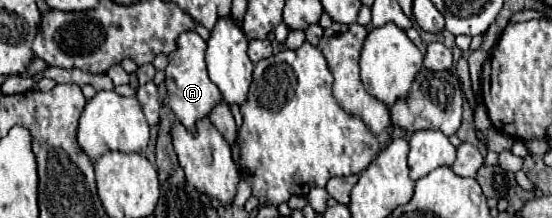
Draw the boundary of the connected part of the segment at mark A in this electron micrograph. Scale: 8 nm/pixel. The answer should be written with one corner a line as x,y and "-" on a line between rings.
182,32
176,50
168,54
168,66
166,66
166,88
168,88
168,104
176,118
190,130
194,130
194,122
198,118
204,118
210,114
210,108
218,100
222,100
222,94
218,92
218,86
208,78
206,72
206,42
196,32

